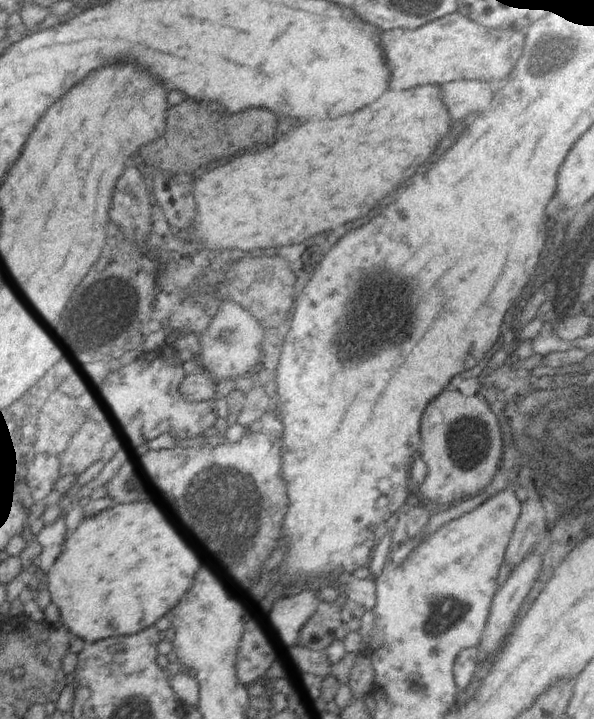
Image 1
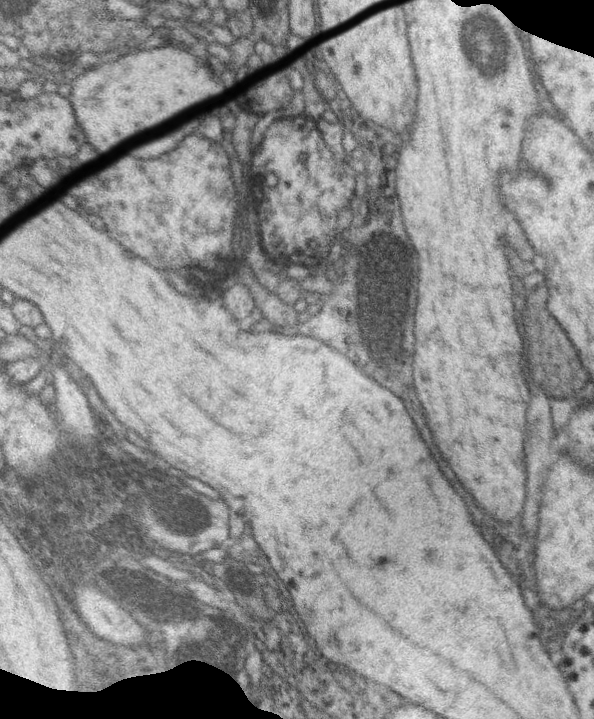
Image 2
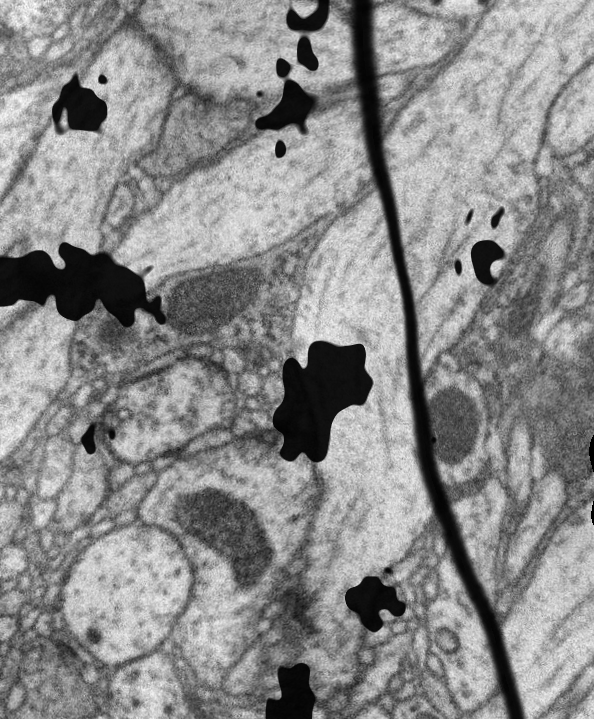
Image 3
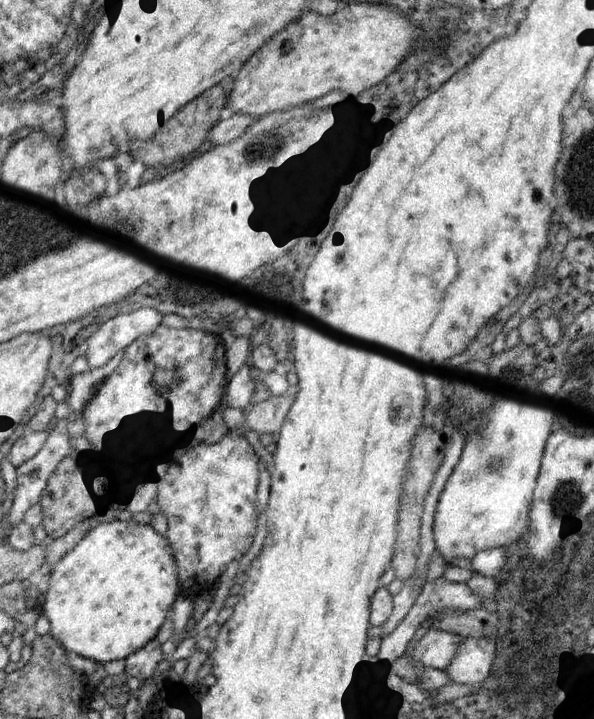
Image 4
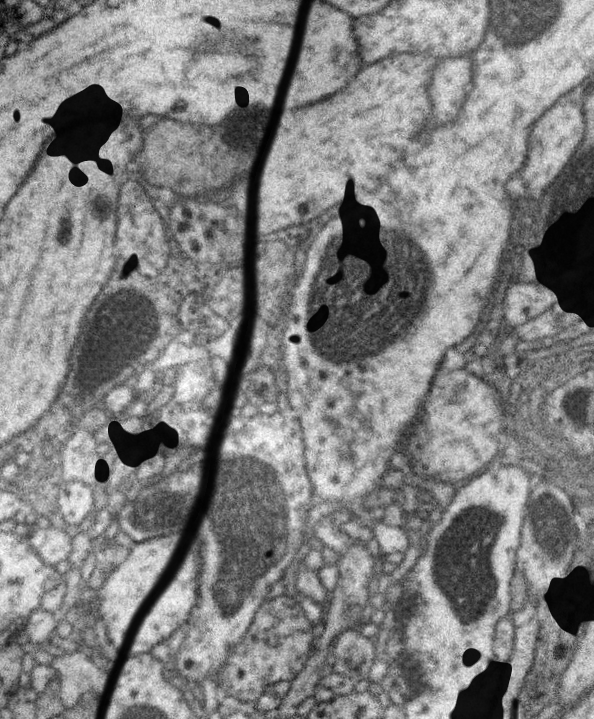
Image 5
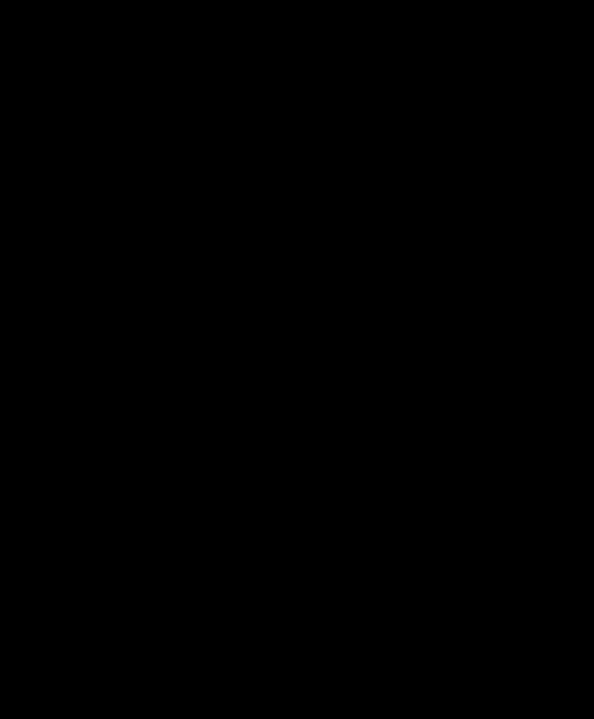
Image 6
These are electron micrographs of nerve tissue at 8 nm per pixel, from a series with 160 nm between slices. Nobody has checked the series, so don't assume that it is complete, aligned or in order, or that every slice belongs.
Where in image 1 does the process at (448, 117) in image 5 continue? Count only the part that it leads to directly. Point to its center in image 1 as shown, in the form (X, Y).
(463, 99)

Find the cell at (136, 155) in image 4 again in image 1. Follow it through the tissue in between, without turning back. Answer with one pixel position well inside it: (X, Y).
(194, 136)

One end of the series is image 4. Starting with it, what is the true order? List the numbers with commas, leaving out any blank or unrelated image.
4, 2, 3, 1, 5

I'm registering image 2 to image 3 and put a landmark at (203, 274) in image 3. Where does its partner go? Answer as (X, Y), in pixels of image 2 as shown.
(417, 290)

